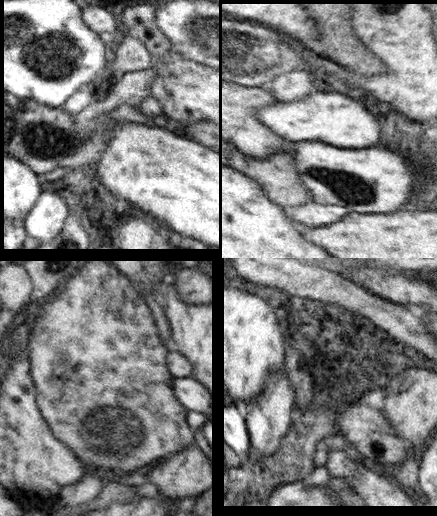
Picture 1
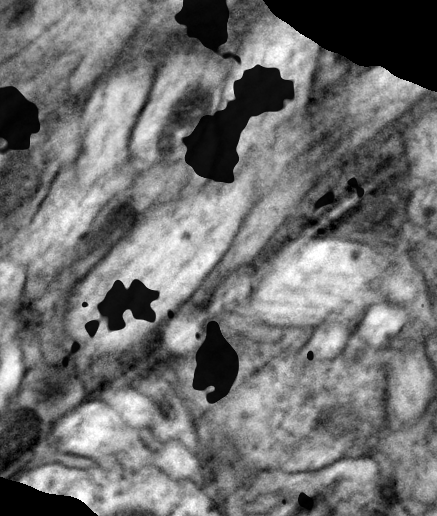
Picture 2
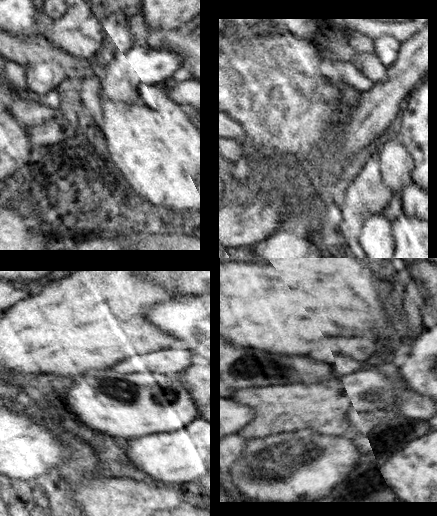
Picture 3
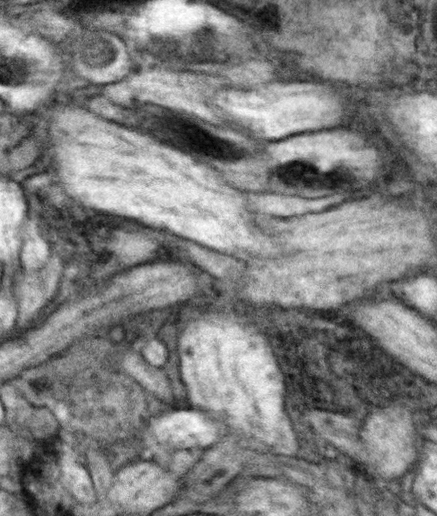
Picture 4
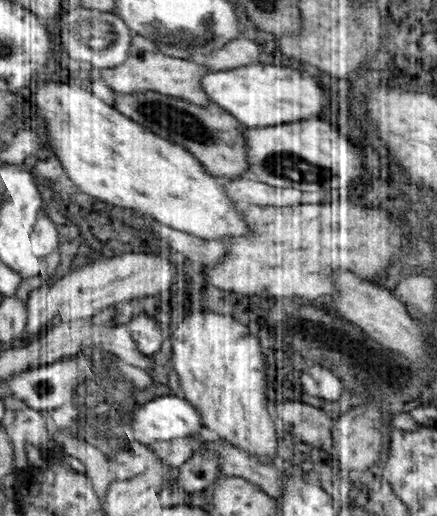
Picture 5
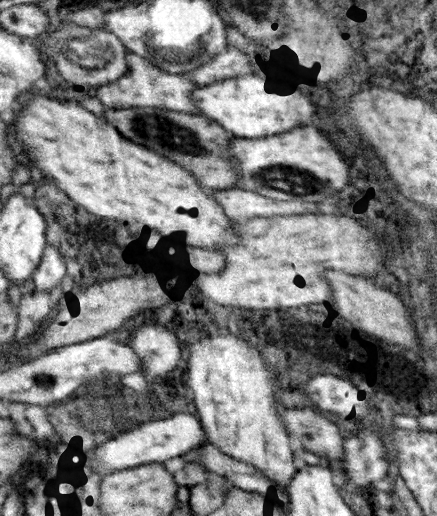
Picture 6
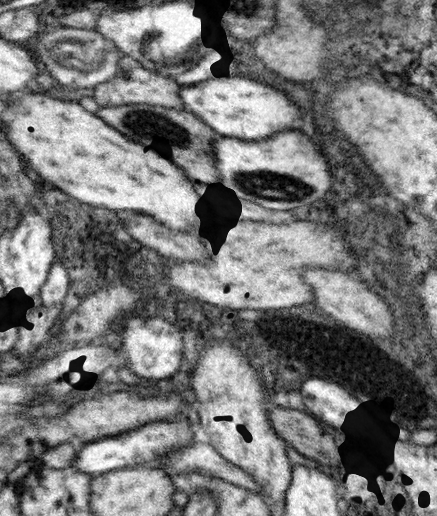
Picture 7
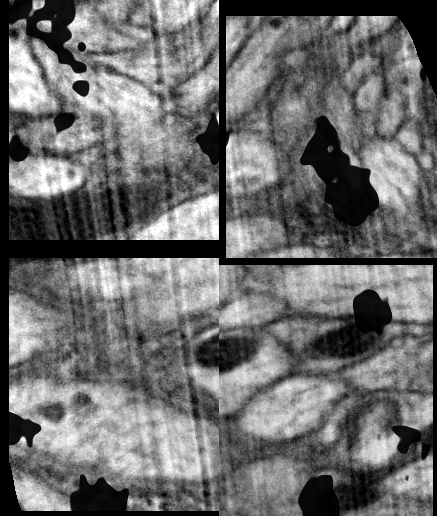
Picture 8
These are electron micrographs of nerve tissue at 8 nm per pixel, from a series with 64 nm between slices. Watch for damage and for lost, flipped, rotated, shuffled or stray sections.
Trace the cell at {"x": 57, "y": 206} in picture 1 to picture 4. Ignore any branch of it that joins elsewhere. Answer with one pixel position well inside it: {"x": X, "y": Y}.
{"x": 37, "y": 251}

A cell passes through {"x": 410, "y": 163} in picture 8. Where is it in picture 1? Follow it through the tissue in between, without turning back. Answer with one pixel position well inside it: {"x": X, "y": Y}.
{"x": 13, "y": 189}

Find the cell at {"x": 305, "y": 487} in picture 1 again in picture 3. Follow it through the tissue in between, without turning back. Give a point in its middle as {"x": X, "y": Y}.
{"x": 80, "y": 32}

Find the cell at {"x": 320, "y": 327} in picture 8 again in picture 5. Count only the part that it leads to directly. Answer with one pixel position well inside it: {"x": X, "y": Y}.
{"x": 217, "y": 140}

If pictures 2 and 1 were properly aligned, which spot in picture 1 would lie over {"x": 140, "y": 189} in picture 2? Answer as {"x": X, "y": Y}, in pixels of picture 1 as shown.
{"x": 255, "y": 164}

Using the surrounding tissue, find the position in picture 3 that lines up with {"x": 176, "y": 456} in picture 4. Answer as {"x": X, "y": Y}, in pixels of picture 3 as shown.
{"x": 155, "y": 35}

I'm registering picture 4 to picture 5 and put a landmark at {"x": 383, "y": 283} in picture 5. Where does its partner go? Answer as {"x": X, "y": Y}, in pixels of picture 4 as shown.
{"x": 388, "y": 287}

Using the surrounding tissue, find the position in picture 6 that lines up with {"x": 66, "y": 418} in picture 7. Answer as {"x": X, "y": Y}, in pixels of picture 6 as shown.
{"x": 68, "y": 419}

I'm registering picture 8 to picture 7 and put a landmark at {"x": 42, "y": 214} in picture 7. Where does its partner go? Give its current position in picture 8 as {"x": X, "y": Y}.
{"x": 407, "y": 228}

